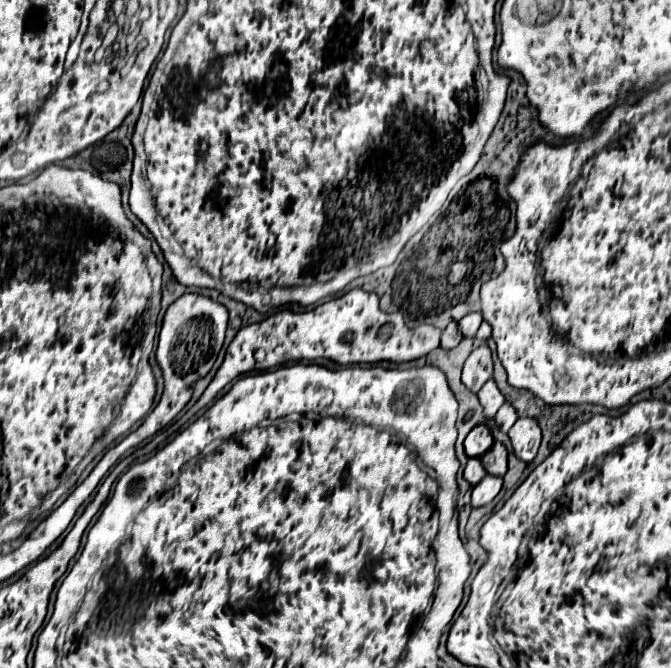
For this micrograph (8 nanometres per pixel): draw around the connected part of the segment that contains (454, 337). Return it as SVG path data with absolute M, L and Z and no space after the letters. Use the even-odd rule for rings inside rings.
M450 322L450 324L446 326L446 330L442 332L442 342L440 342L440 346L446 348L446 350L450 350L450 348L458 346L460 340L462 340L462 332L460 332L460 328L458 328L458 322Z

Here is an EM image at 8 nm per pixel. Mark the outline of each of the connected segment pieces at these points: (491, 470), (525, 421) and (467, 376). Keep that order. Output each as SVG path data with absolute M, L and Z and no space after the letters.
M494 442L488 454L482 456L482 462L490 476L504 476L508 470L508 460L506 460L506 448L502 446L502 442Z
M518 418L516 424L510 428L508 436L512 442L514 454L526 464L530 464L536 458L538 446L542 442L542 430L538 422L534 418Z
M482 344L468 356L462 370L462 382L472 392L478 392L490 378L492 378L492 352L486 344Z

